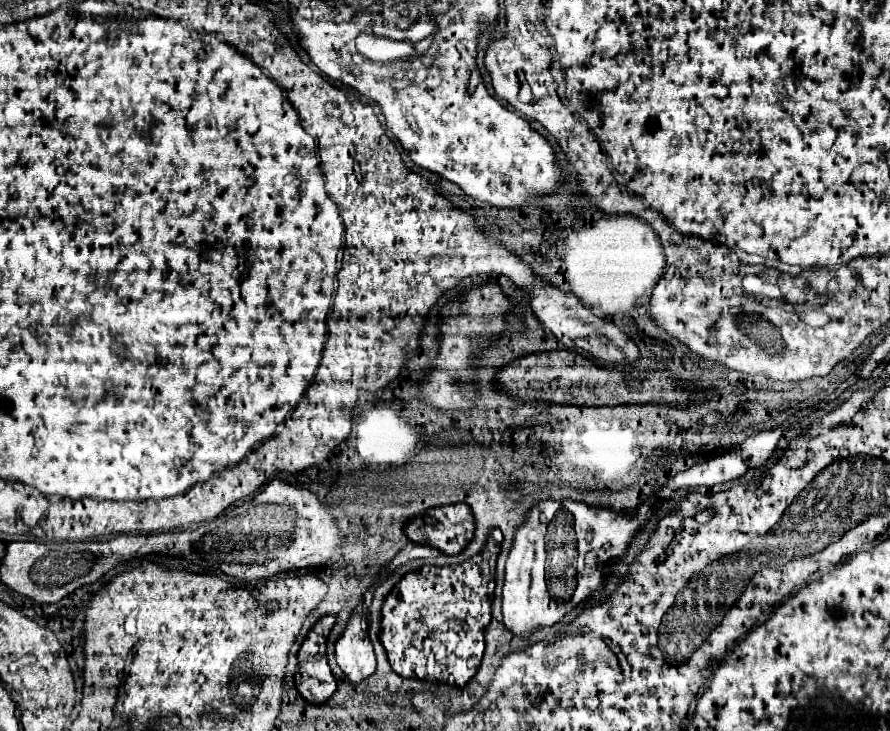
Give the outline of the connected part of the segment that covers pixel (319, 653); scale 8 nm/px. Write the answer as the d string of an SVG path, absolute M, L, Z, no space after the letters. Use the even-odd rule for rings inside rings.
M322 616L298 650L298 672L294 674L294 684L298 692L314 704L326 702L336 692L336 680L326 660L326 638L334 622L334 616Z

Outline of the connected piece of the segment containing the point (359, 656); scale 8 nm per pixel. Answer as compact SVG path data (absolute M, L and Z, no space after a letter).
M358 608L352 612L342 636L336 640L336 662L342 668L342 672L346 674L346 678L352 682L360 682L362 678L370 676L376 670L376 656L374 656L372 642L368 638L368 626L366 626L364 614Z

